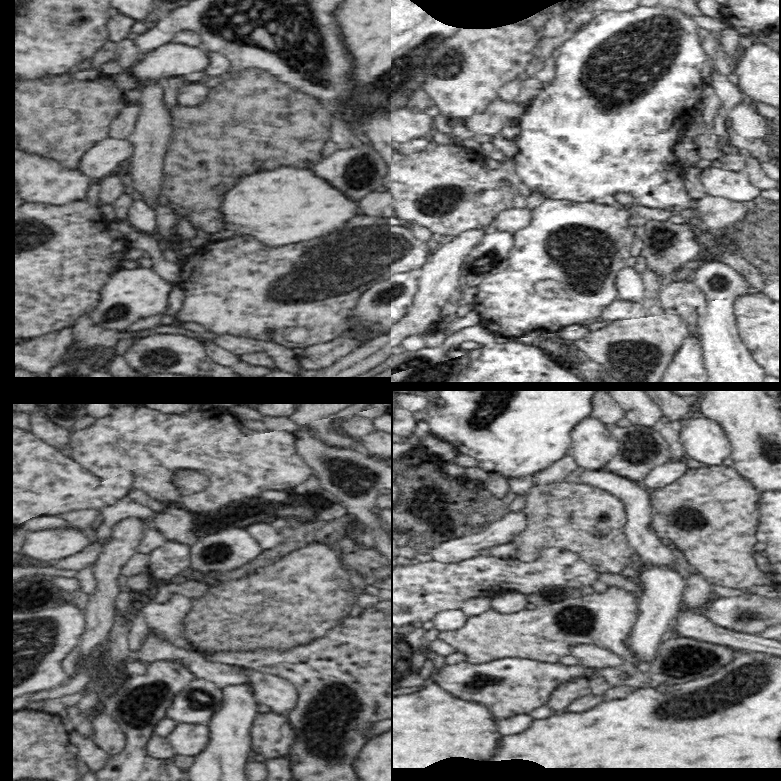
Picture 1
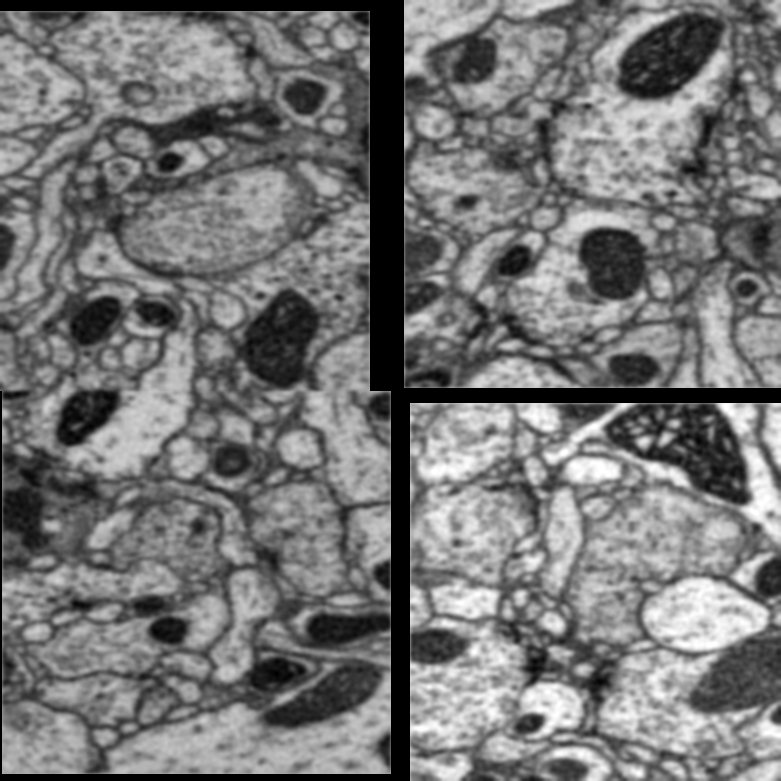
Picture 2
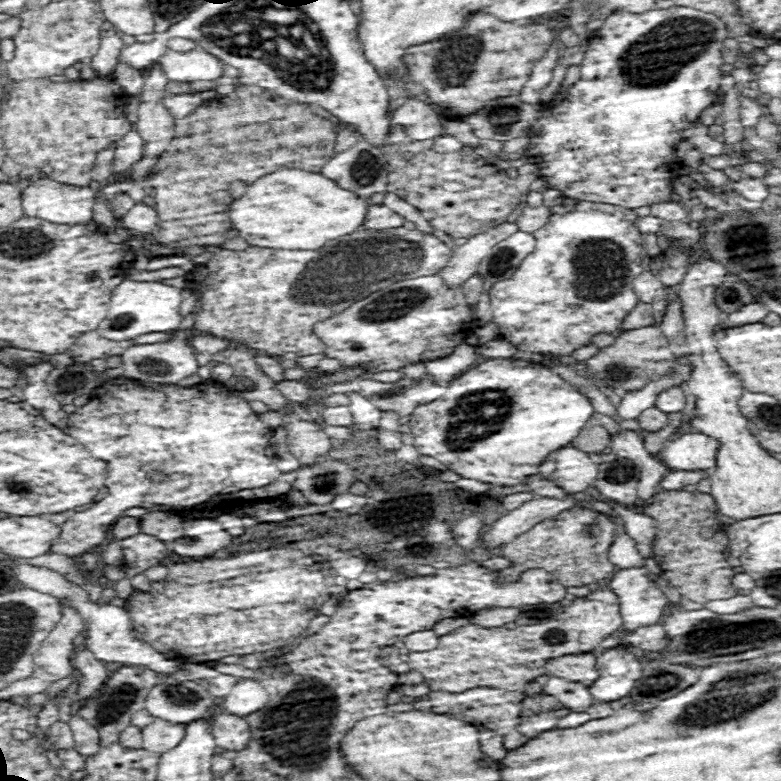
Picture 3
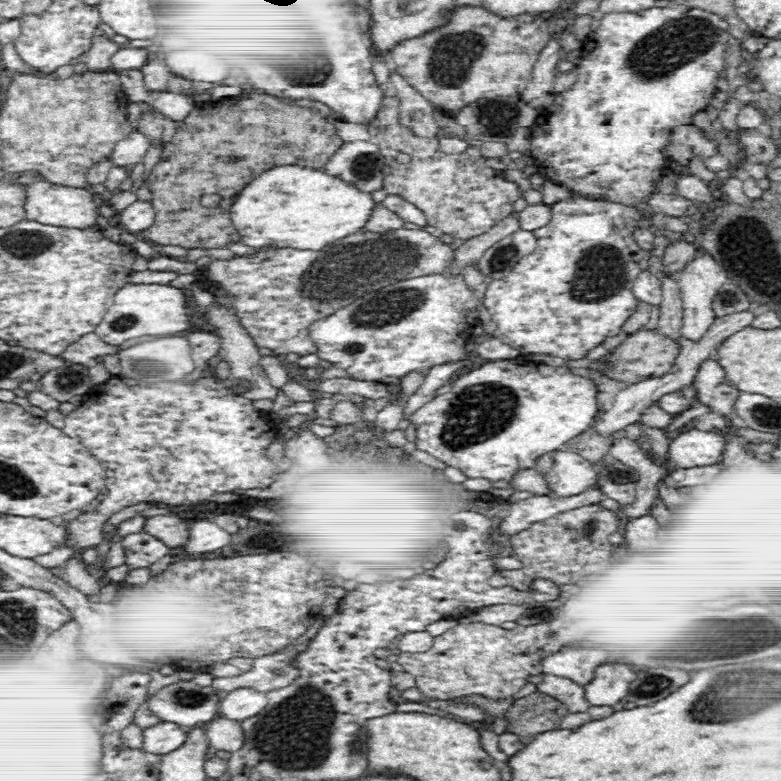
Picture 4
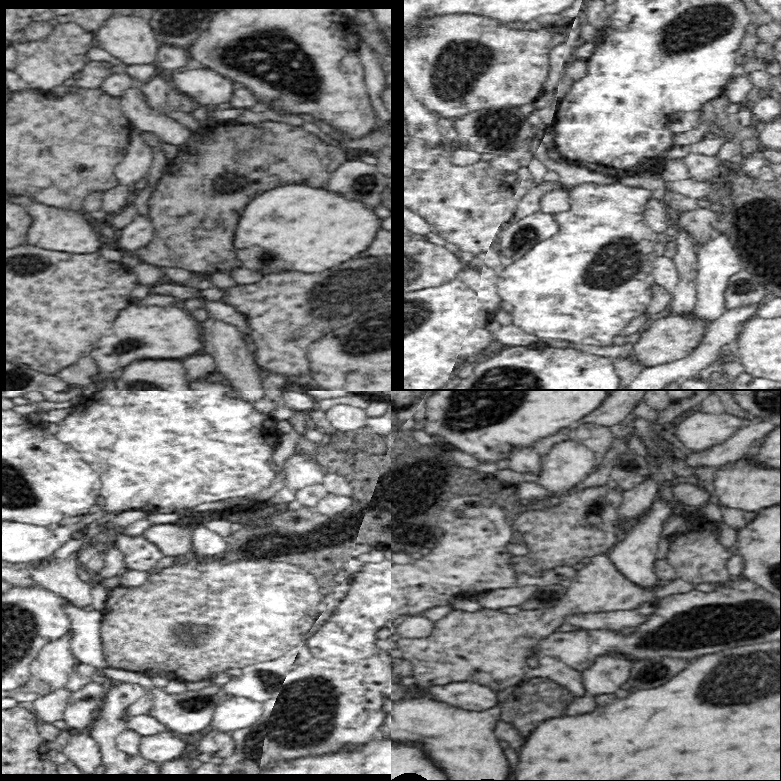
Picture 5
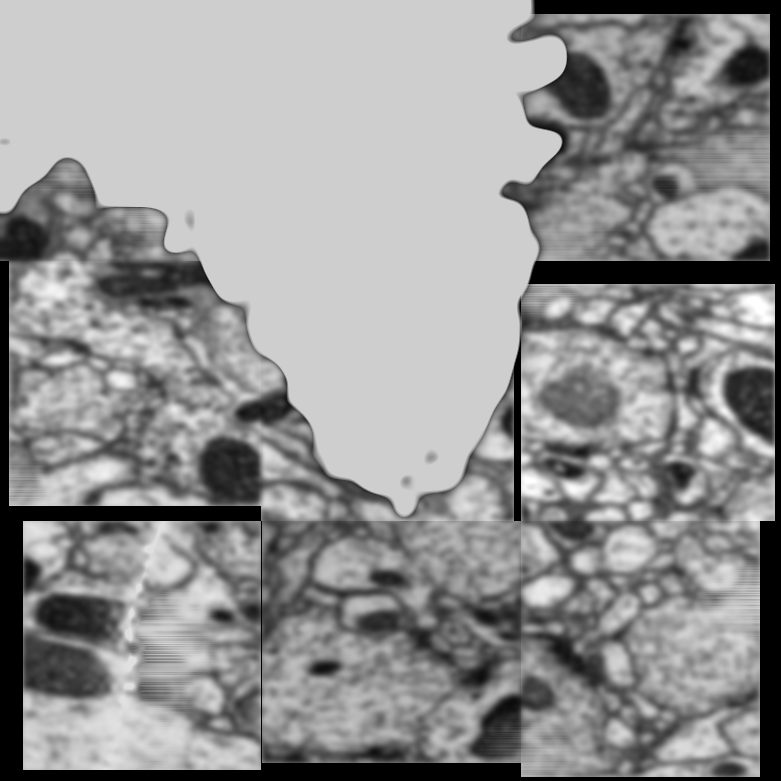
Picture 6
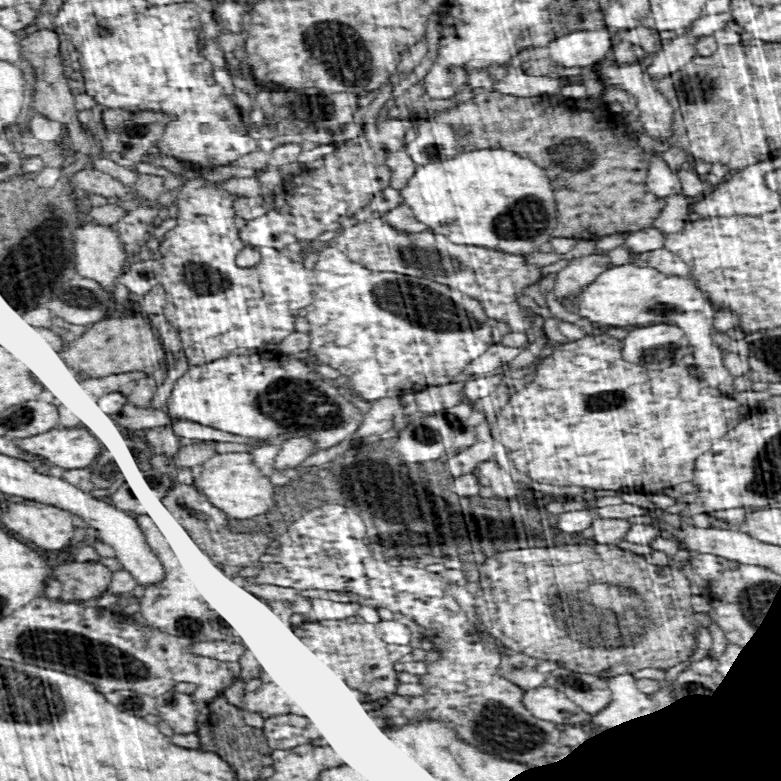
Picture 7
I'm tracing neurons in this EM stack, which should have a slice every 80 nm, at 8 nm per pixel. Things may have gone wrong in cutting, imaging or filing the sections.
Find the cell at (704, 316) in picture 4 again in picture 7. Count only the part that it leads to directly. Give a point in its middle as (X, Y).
(97, 251)

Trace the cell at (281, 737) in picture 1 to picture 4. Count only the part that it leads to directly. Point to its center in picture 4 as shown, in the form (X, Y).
(223, 735)

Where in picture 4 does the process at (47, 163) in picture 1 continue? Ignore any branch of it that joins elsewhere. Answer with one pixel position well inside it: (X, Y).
(61, 207)

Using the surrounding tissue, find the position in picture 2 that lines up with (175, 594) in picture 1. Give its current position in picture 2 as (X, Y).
(126, 206)

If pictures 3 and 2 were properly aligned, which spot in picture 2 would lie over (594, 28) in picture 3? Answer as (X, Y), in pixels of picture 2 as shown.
(607, 25)

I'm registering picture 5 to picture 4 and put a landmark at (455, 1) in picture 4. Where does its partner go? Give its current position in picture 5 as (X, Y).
(462, 12)

